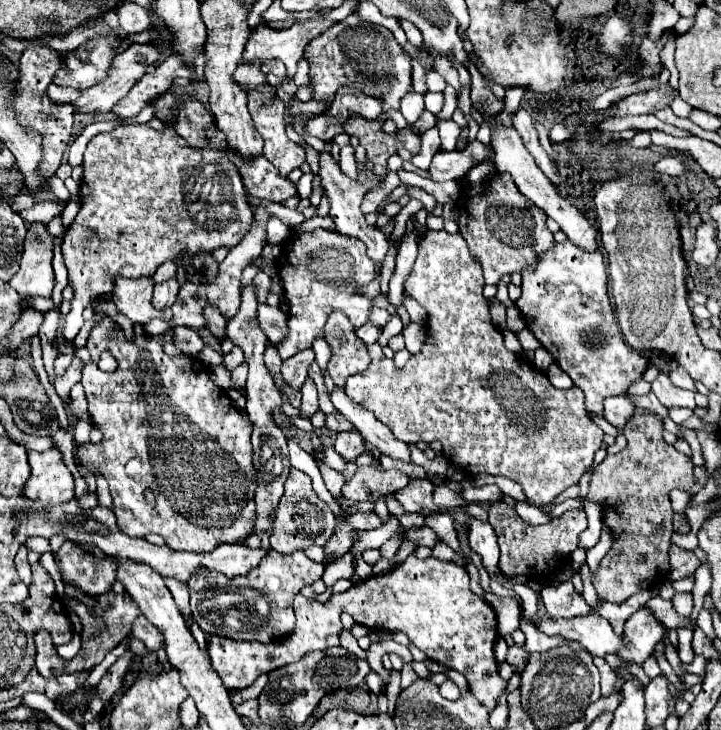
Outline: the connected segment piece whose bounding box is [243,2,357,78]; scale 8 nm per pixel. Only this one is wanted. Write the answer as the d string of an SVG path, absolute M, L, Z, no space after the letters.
M345 2L345 4L339 6L339 8L325 10L325 16L319 18L319 20L305 20L305 22L301 22L301 24L293 24L293 26L287 28L287 30L273 30L273 28L269 28L269 26L265 26L265 24L259 24L259 26L251 32L251 36L249 36L247 44L245 44L243 62L249 64L249 62L253 62L253 60L281 60L287 68L289 78L293 78L295 72L297 72L297 62L303 58L303 52L305 52L305 46L309 44L309 40L315 38L317 34L321 34L321 30L327 30L329 26L333 26L335 22L345 20L349 14L355 12L355 8L357 8L357 2Z

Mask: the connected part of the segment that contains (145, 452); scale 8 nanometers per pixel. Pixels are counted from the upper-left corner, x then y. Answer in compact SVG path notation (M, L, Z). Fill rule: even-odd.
M105 316L97 322L87 338L91 362L83 366L81 384L89 402L89 416L103 432L103 442L78 445L77 456L91 472L99 468L107 478L117 526L125 534L159 534L173 550L215 550L223 542L243 542L253 534L257 518L253 500L257 488L251 448L253 424L245 410L237 410L227 392L211 380L211 374L201 360L185 354L177 358L167 356L163 350L167 342L173 342L173 328L167 328L157 336L135 334L133 340L127 340L111 318ZM105 350L119 362L117 370L111 374L97 368L97 360ZM145 488L153 490L157 500L155 506L145 502Z

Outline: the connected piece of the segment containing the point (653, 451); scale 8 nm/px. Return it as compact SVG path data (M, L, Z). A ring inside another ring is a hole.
M641 412L629 418L623 428L627 438L627 446L617 454L607 454L601 464L593 468L593 476L589 482L589 498L601 504L603 520L613 536L613 546L601 560L597 574L593 576L593 586L602 601L625 602L629 596L655 588L669 578L669 544L673 534L673 508L669 500L669 492L673 488L681 488L689 492L695 486L693 462L689 456L675 450L673 444L667 444L663 438L663 420L657 414Z

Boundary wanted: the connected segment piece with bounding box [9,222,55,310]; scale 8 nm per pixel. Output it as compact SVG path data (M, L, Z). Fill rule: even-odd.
M35 222L29 226L23 256L19 264L19 272L9 280L9 284L19 292L21 296L21 310L27 308L25 296L51 296L51 290L55 286L53 278L53 248L55 248L55 236L49 234L47 226L41 222Z

